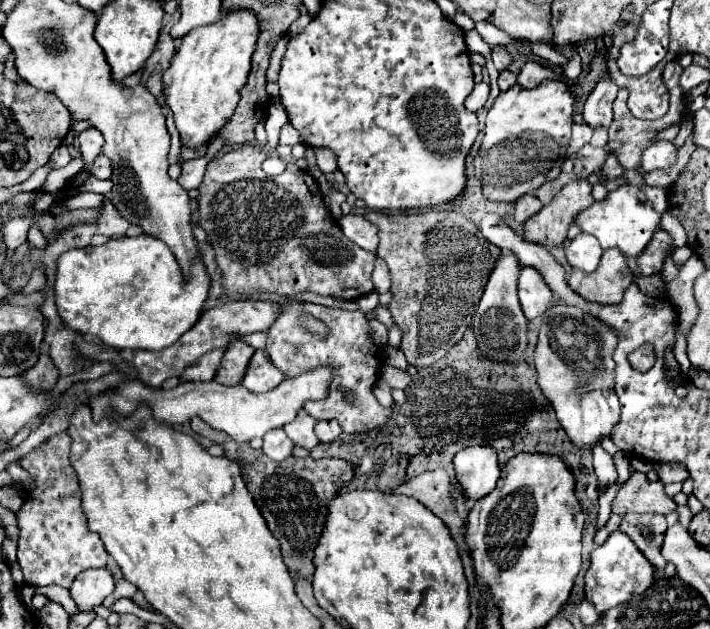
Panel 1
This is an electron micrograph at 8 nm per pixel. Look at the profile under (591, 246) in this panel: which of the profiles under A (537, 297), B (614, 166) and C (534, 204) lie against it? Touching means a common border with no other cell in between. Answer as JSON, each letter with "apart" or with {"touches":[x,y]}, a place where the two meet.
{"A":"apart","B":"apart","C":"apart"}

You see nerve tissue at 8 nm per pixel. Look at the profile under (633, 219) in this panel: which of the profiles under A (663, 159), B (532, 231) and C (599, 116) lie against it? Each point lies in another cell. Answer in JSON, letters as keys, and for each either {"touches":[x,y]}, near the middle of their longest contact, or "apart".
{"A":"apart","B":{"touches":[581,210]},"C":"apart"}

